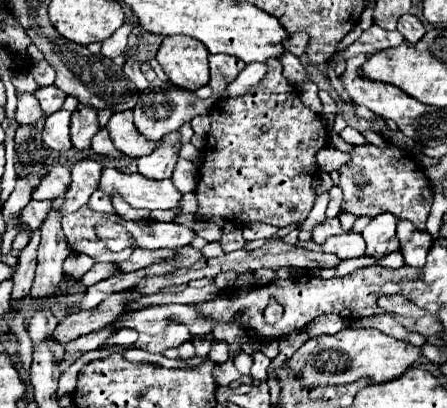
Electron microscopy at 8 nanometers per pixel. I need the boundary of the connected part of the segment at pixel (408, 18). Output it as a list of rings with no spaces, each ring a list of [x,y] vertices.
[[[405,13],[405,15],[399,19],[397,31],[399,31],[409,43],[417,43],[417,41],[425,35],[423,23],[419,21],[419,17],[415,17],[415,15],[411,15],[411,13]]]

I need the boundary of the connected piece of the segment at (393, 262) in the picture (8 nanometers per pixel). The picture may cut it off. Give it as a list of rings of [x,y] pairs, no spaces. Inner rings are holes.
[[[393,251],[393,253],[385,255],[385,257],[381,257],[381,259],[379,259],[379,263],[381,263],[383,267],[397,269],[397,267],[401,267],[401,265],[403,265],[403,257],[401,257],[401,253],[399,253],[399,251]]]

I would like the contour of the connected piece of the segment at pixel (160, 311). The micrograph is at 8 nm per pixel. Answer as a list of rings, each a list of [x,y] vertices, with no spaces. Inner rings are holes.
[[[155,305],[119,319],[123,319],[123,327],[135,327],[139,333],[149,335],[161,335],[171,323],[185,325],[193,337],[203,337],[213,329],[213,321],[201,321],[193,313],[193,305]]]

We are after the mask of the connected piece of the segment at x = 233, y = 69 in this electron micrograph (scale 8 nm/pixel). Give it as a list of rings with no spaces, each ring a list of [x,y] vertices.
[[[209,55],[209,65],[211,65],[211,79],[209,87],[213,91],[213,101],[217,101],[225,87],[245,69],[245,63],[233,55]]]

